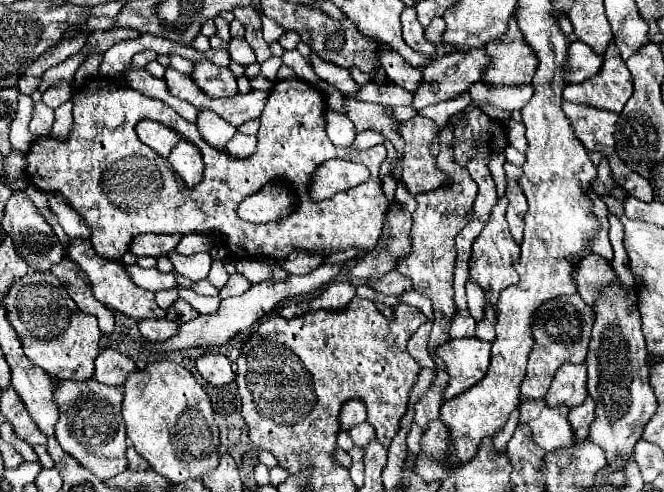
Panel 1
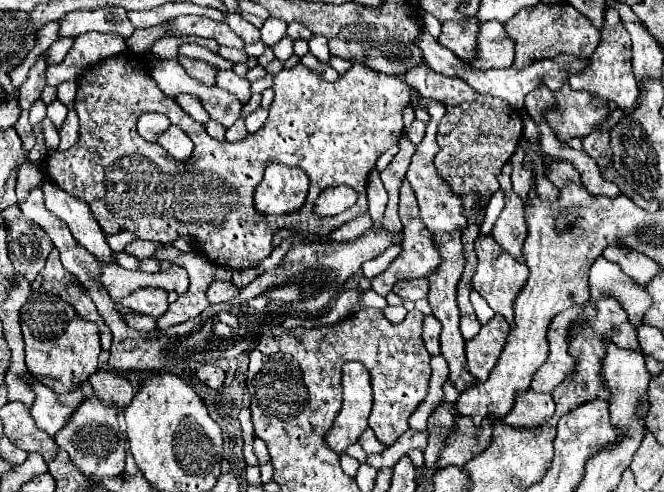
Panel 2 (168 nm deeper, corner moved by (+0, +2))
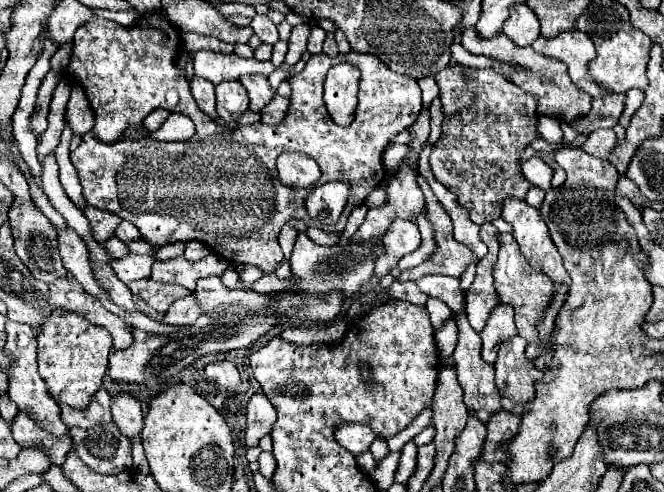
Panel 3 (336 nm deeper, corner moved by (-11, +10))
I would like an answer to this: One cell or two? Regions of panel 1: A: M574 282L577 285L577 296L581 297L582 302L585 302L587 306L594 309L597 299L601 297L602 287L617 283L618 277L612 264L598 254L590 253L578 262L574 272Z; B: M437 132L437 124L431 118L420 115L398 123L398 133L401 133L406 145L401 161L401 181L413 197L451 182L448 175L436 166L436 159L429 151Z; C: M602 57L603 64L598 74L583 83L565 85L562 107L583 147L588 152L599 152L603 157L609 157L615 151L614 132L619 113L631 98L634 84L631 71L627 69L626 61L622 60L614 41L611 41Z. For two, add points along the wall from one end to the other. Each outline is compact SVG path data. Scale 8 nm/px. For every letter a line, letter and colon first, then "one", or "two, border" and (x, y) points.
A: one
B: one
C: two, border (564, 100), (581, 102), (592, 105), (595, 108), (608, 109), (618, 113)

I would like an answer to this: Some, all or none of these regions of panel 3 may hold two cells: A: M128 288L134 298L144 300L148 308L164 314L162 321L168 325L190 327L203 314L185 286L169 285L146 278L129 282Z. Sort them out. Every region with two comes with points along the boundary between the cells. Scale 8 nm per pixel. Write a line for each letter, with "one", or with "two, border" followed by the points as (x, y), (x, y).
A: two, border (190, 294), (179, 296), (164, 314)

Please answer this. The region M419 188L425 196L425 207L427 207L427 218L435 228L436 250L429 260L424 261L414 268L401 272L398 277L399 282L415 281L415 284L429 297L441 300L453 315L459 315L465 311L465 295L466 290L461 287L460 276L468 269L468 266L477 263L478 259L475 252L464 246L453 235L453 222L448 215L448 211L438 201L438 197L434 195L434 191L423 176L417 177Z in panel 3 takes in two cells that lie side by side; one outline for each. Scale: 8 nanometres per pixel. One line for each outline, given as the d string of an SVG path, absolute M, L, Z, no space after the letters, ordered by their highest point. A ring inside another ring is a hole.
M418 175L417 177L419 188L422 189L422 192L425 196L425 207L427 207L427 218L432 223L435 228L435 242L436 250L434 254L430 257L429 260L424 261L423 264L420 264L414 268L405 270L401 272L398 277L399 282L409 282L419 280L424 276L428 275L445 275L448 277L458 278L463 275L463 272L468 269L468 266L473 263L477 263L478 259L475 252L472 252L470 248L464 246L456 239L453 235L453 222L448 215L448 211L442 206L441 202L438 201L438 197L434 195L434 191L430 188L430 185L423 176Z
M428 275L415 280L415 284L429 297L441 300L453 315L465 311L466 290L461 287L460 279L445 275Z

